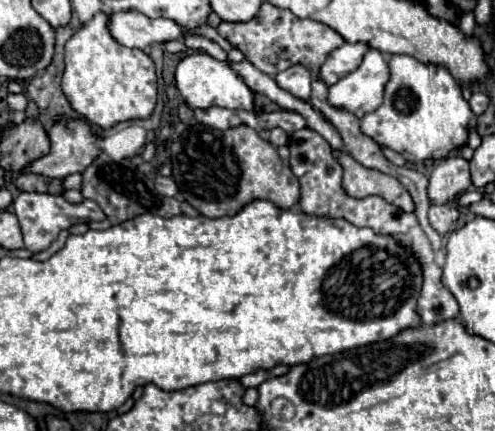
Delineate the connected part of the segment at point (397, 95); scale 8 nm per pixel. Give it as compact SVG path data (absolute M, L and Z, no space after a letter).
M391 55L389 85L383 103L361 117L361 131L405 157L409 163L425 159L445 159L453 149L467 145L469 133L477 127L477 117L461 97L461 87L443 67L423 65L409 55Z

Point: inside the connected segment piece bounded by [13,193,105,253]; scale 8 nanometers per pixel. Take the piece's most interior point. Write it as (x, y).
(41, 216)

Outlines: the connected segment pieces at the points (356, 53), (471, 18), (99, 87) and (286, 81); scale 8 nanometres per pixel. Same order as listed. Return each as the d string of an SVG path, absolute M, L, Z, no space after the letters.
M341 45L337 47L327 61L321 65L319 69L319 79L327 85L337 83L345 73L351 73L353 69L357 69L357 65L361 63L361 57L365 55L365 49L369 49L367 45Z
M465 11L461 16L458 26L463 33L467 33L467 37L471 37L475 27L475 13L473 11Z
M99 11L81 25L65 45L65 73L61 89L71 107L87 121L109 129L121 121L147 119L157 101L155 63L141 49L127 49L109 31L109 13Z
M293 65L275 77L277 85L281 85L284 90L293 95L297 95L304 101L309 100L309 83L311 83L311 71L305 65Z

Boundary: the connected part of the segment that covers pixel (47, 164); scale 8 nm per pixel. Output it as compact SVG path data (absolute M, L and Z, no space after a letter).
M57 119L57 121L53 121L53 125L49 129L49 139L51 139L51 153L47 157L37 159L25 171L33 171L33 173L47 175L47 177L65 179L71 173L83 173L99 157L99 153L101 153L101 147L97 145L99 137L81 119L65 119L65 121Z

